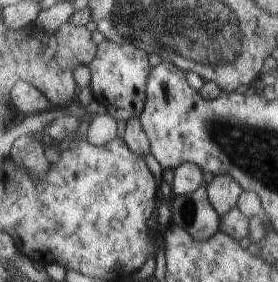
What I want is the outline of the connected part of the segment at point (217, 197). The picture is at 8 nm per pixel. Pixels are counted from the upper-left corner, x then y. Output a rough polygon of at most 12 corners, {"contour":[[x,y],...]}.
{"contour":[[230,174],[212,176],[212,203],[222,215],[247,189]]}

